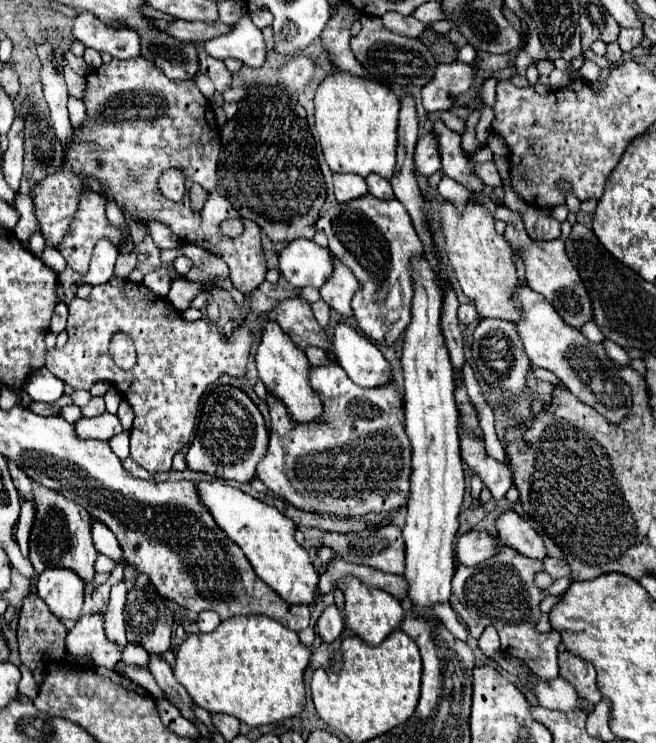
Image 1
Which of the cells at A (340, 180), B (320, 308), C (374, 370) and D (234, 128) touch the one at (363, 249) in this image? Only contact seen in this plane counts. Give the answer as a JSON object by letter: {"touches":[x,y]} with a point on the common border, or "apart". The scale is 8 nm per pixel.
{"A":{"touches":[352,199]},"B":"apart","C":{"touches":[366,336]},"D":{"touches":[315,223]}}

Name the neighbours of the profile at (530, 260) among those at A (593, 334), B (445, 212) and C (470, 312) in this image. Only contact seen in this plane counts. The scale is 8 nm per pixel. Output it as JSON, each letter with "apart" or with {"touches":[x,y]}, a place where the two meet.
{"A":{"touches":[584,323]},"B":{"touches":[509,245]},"C":"apart"}

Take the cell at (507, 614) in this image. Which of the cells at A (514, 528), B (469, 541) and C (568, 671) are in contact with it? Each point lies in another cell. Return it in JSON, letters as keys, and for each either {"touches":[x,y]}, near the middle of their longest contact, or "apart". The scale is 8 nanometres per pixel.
{"A":{"touches":[520,552]},"B":{"touches":[484,560]},"C":{"touches":[557,665]}}

